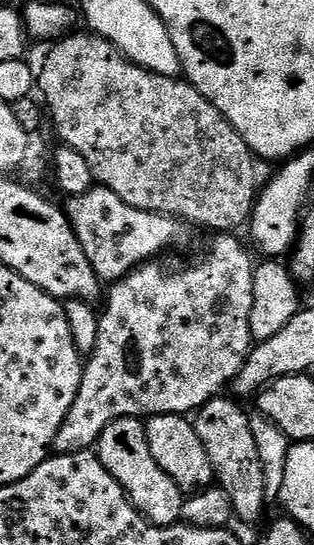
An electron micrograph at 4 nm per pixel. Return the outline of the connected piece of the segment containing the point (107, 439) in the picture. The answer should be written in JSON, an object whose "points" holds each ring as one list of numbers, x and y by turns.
{"points":[[120,418,111,422,104,434,100,434,96,455,108,470,108,474,112,474,112,478,120,482,126,497,134,504,134,509,145,516,151,524,167,528,169,524,181,521,184,494,176,486,176,482,172,482,172,478,168,478,168,474,160,470,156,458,152,458,152,450,146,437,146,425,141,419]]}

